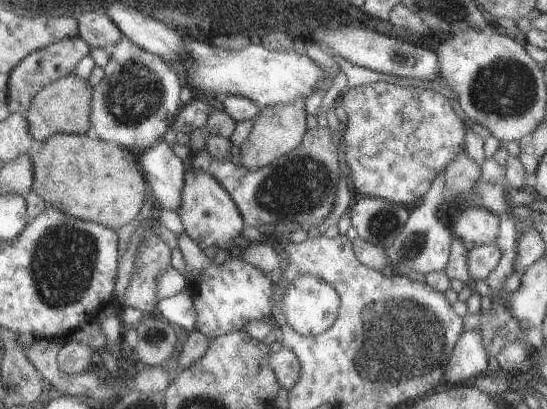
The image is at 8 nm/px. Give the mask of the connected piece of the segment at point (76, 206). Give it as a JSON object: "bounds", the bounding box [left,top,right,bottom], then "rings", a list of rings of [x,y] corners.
{"bounds":[32,133,149,230],"rings":[[[57,133],[45,139],[32,156],[32,189],[47,206],[55,207],[70,217],[119,230],[135,220],[147,199],[146,192],[149,186],[138,160],[138,153],[119,146],[116,142],[92,139],[87,133],[78,135]]]}

